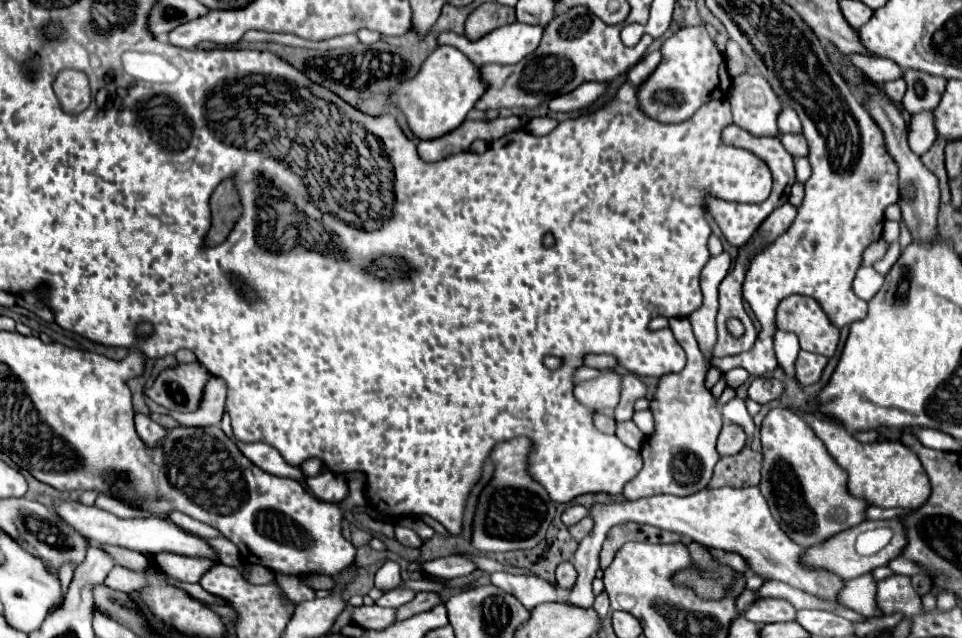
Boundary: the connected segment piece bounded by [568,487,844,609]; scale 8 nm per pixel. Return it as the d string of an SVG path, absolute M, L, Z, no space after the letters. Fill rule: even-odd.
M720 487L720 489L702 489L700 493L694 493L688 497L654 495L654 497L638 499L638 501L594 505L590 511L590 517L594 519L594 531L584 541L580 541L580 547L574 555L574 569L578 571L578 579L568 597L568 605L574 605L574 607L584 607L584 609L592 607L594 603L592 581L598 571L598 555L600 555L602 543L614 525L626 523L626 521L668 529L684 537L690 537L692 541L700 545L738 553L748 563L748 567L756 575L760 575L764 581L770 581L770 579L782 581L820 599L838 603L838 593L844 589L844 579L840 579L838 575L824 569L820 571L820 569L802 565L804 549L792 543L788 535L780 531L778 523L770 515L768 503L764 503L764 497L760 497L758 487L742 487L742 489Z

